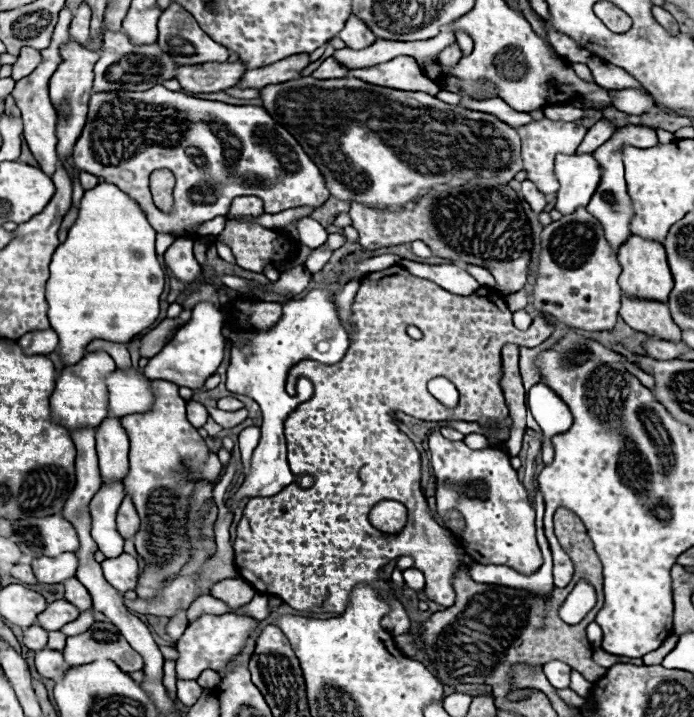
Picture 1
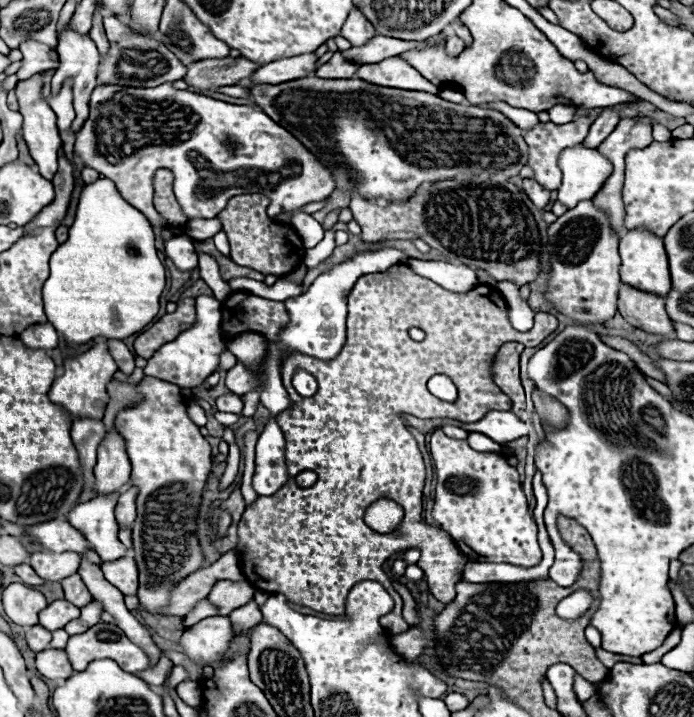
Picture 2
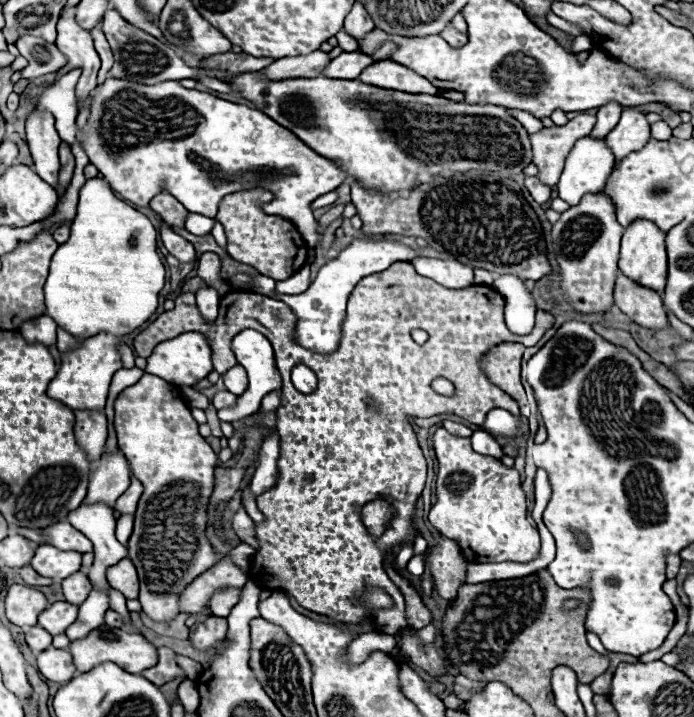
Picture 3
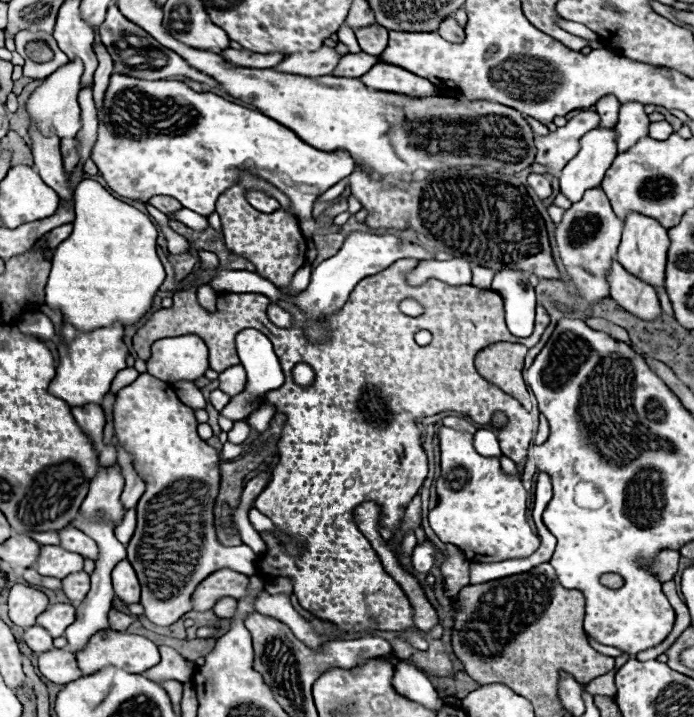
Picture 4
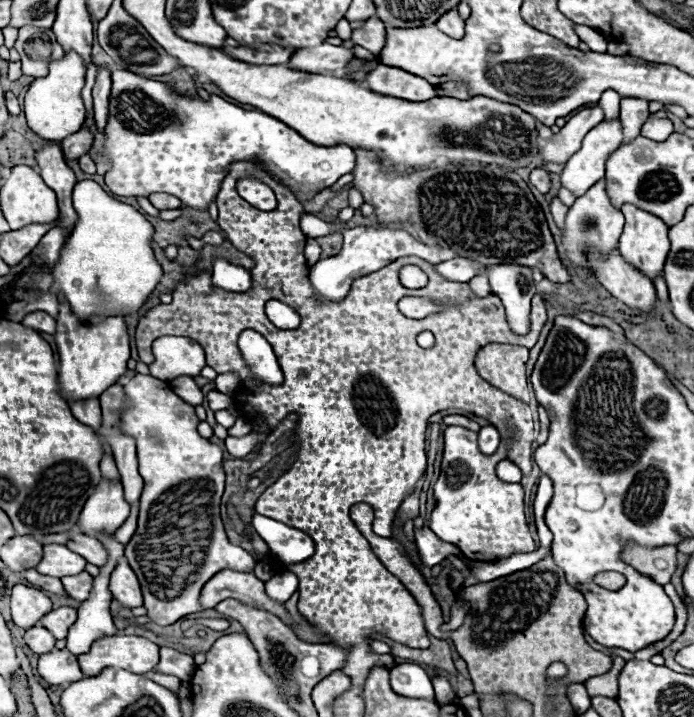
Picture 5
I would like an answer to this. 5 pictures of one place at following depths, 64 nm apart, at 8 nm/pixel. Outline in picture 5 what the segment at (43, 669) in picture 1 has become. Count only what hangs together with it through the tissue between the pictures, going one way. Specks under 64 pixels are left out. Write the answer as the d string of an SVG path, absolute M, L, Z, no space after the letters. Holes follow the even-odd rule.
M52 650L48 654L42 654L38 660L38 674L54 686L82 680L84 674L80 672L78 658L70 654L68 650Z

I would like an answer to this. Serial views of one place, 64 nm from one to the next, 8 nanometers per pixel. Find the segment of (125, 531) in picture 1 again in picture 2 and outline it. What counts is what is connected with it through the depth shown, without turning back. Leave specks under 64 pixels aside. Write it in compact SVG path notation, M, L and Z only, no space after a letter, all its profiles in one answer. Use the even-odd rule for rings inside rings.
M130 486L126 492L120 494L118 504L116 504L116 520L118 524L124 526L132 526L136 520L136 496L138 496L138 488Z

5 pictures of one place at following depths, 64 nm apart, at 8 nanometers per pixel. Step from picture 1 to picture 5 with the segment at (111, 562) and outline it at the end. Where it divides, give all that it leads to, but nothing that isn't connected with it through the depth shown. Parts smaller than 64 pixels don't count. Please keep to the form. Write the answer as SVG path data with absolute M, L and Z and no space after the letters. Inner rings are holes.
M120 562L110 574L110 592L112 598L118 600L124 608L138 608L144 604L140 584L128 562Z

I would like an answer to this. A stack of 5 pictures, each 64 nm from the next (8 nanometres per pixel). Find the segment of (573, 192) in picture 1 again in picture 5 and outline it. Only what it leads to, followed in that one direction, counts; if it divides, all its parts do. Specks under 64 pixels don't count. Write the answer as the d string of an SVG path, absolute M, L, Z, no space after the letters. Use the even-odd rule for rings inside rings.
M604 120L592 128L584 140L582 148L566 162L562 176L562 186L572 190L576 196L582 196L598 180L604 178L608 154L620 146L624 140L622 124L618 120Z

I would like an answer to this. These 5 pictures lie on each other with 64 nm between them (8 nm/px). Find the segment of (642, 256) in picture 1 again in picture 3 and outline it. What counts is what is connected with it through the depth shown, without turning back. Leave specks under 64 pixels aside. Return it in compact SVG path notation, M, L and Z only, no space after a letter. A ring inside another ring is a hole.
M634 220L622 236L618 268L634 282L662 292L666 288L666 232L662 232L654 222Z

